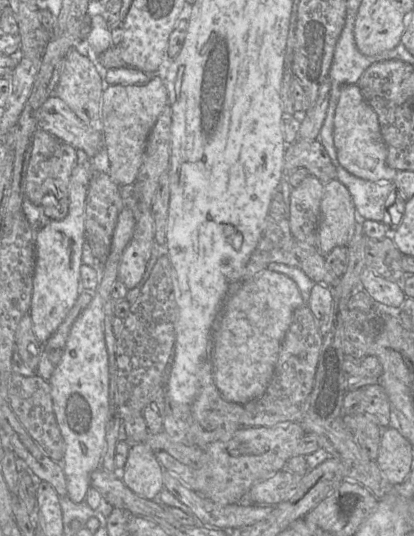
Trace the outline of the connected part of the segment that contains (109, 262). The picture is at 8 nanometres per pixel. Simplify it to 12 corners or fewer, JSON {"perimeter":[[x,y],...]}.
{"perimeter":[[124,208],[104,275],[49,379],[67,496],[81,503],[110,419],[103,306],[135,228]]}

